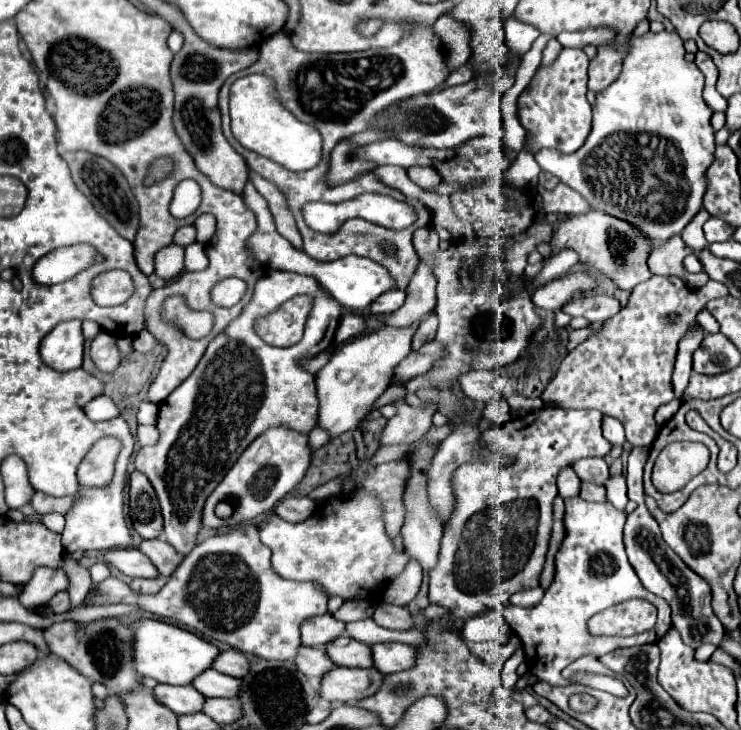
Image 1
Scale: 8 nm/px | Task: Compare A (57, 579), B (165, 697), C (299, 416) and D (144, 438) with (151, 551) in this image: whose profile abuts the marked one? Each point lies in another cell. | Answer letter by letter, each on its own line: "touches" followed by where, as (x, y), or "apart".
A: apart
B: apart
C: touches (173, 546)
D: apart

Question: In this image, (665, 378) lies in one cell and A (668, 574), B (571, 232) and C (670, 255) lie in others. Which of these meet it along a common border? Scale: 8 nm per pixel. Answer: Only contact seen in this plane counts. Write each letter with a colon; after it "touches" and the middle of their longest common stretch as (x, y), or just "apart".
A: touches (640, 446)
B: touches (640, 283)
C: touches (670, 275)

